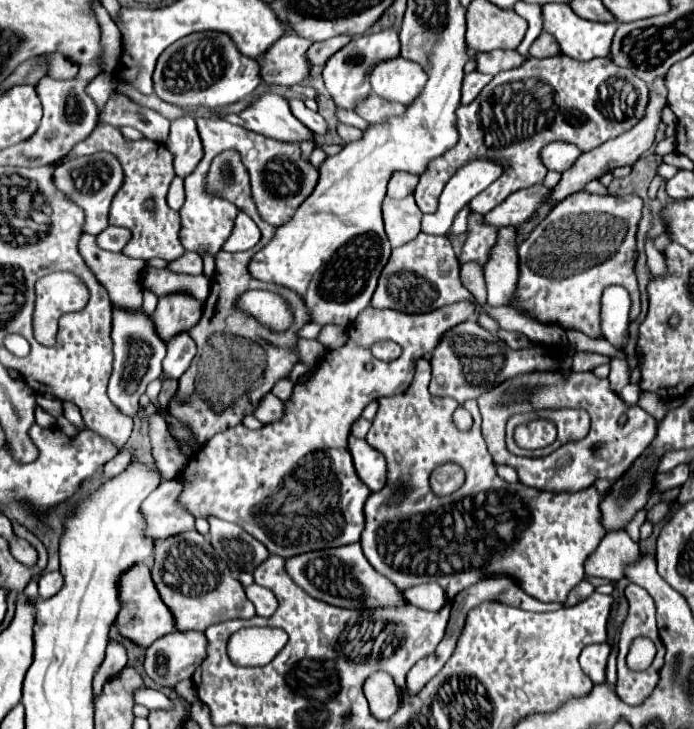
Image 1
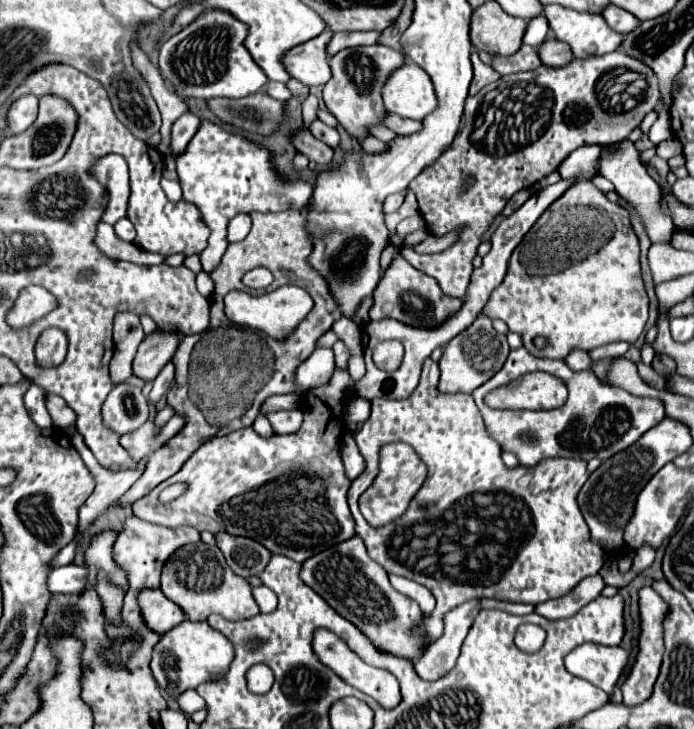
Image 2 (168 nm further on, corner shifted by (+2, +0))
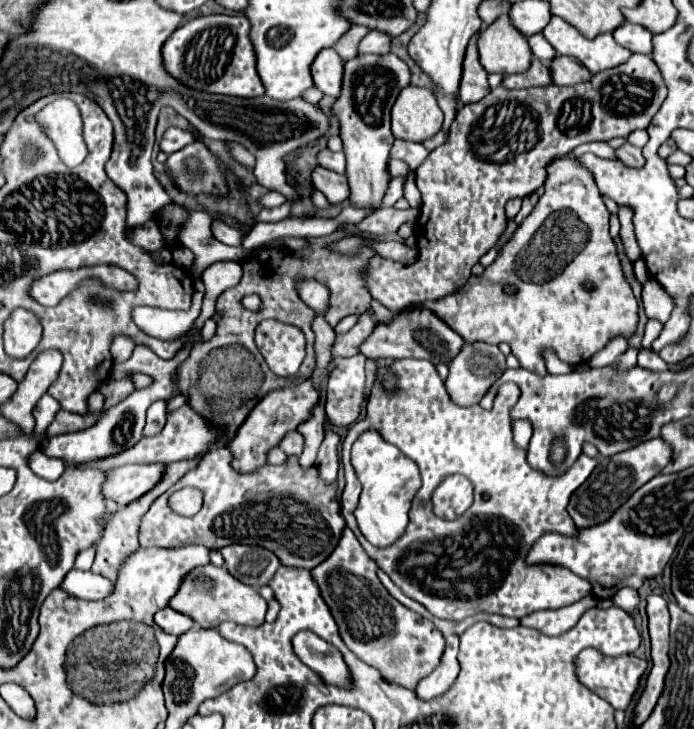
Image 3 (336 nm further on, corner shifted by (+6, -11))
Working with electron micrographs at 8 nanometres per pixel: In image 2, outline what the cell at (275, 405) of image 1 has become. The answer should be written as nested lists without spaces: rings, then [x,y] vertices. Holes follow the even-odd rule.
[[[295,409],[295,411],[273,411],[273,413],[267,413],[265,417],[269,419],[273,431],[283,435],[283,433],[293,433],[295,429],[299,429],[303,413],[299,409]]]

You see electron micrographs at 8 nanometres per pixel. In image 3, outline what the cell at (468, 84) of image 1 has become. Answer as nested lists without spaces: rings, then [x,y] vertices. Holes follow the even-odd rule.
[[[479,32],[469,40],[465,60],[463,60],[463,74],[461,74],[461,82],[459,82],[459,98],[465,104],[477,102],[491,92],[489,82],[487,82],[487,72],[483,70],[483,66],[479,62],[477,36],[479,36]]]

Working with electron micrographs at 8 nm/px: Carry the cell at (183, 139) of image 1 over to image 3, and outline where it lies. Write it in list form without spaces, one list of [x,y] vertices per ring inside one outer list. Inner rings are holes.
[[[171,126],[171,128],[167,128],[167,130],[165,130],[165,134],[163,134],[163,140],[159,142],[159,150],[161,150],[161,152],[165,152],[165,154],[173,154],[173,152],[181,150],[183,146],[191,144],[193,140],[195,140],[195,138],[193,138],[193,134],[191,134],[191,132]]]

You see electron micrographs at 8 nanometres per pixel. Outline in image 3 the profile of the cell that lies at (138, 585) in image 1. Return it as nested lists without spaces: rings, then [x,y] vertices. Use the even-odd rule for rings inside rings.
[[[163,608],[155,614],[155,622],[157,626],[161,626],[165,632],[169,634],[175,634],[175,636],[181,636],[183,632],[191,630],[195,626],[195,620],[191,620],[189,616],[185,614],[179,614],[175,612],[173,608]]]

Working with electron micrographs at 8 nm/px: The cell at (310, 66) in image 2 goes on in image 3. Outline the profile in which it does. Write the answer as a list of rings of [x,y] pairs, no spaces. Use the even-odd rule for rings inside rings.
[[[325,48],[319,52],[313,64],[313,76],[315,76],[315,86],[323,90],[327,96],[337,98],[341,92],[341,82],[343,82],[343,58],[333,50]]]

